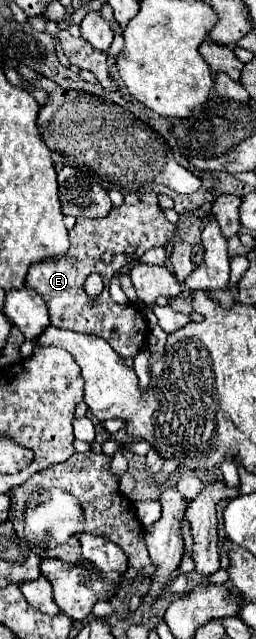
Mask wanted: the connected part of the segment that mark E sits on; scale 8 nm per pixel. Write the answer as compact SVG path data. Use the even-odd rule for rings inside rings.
M156 192L126 194L124 204L118 208L112 208L108 216L78 218L74 228L70 230L70 242L72 242L70 250L66 254L62 254L60 258L48 258L44 262L32 264L26 274L26 286L36 290L44 298L52 326L100 336L122 358L134 358L144 348L150 328L148 328L148 322L144 320L142 312L136 310L132 304L112 302L112 298L108 294L110 274L118 272L126 262L138 260L148 248L166 246L170 242L170 238L174 236L174 232L176 232L174 224L170 224L164 218L164 214L158 206ZM128 246L136 246L136 252L126 254ZM106 250L110 250L114 254L110 264L106 264L102 260L102 254ZM94 272L102 274L104 290L96 300L90 300L88 294L84 292L84 282Z

